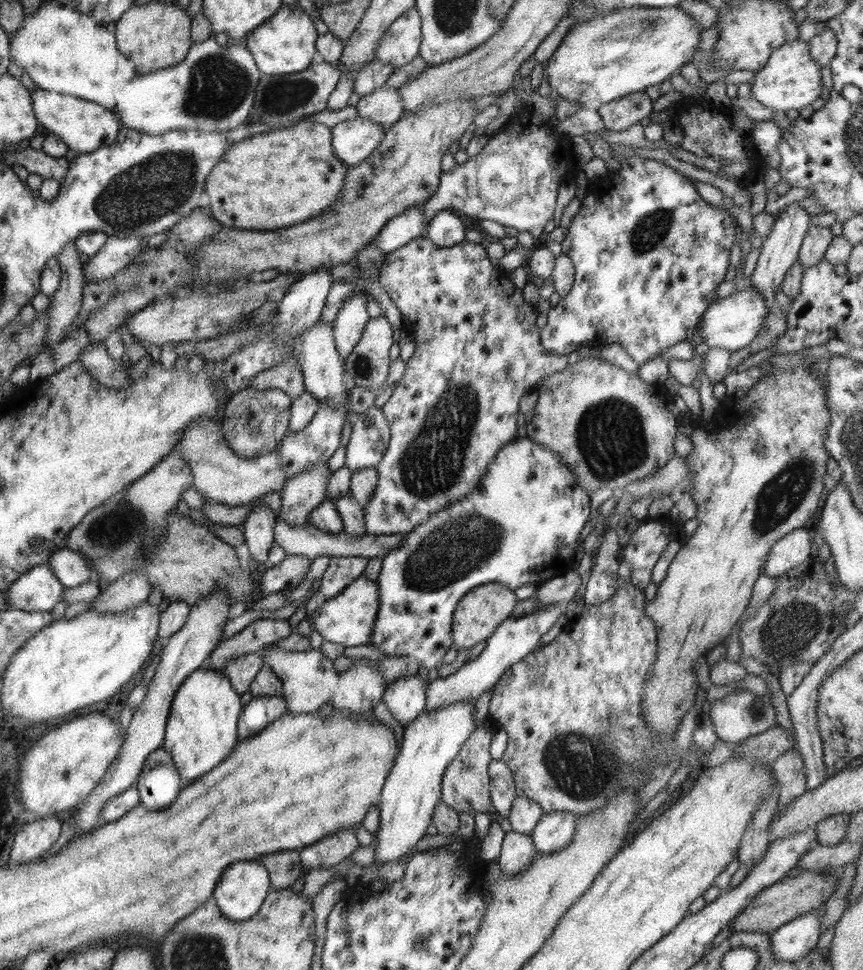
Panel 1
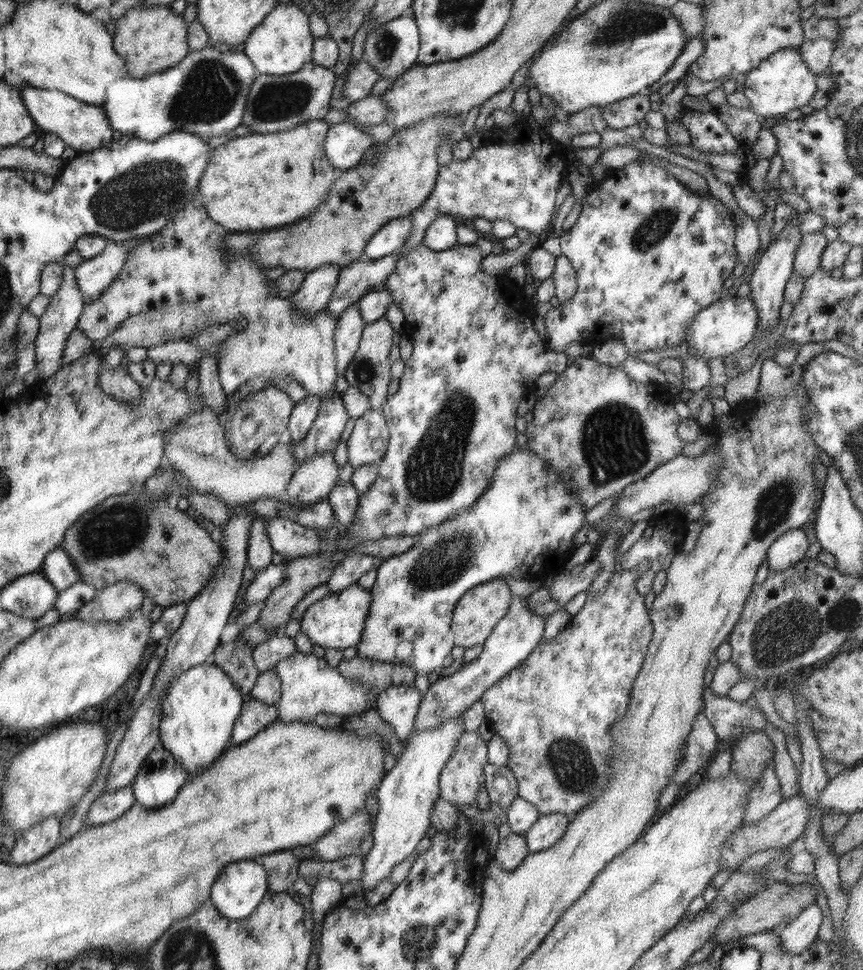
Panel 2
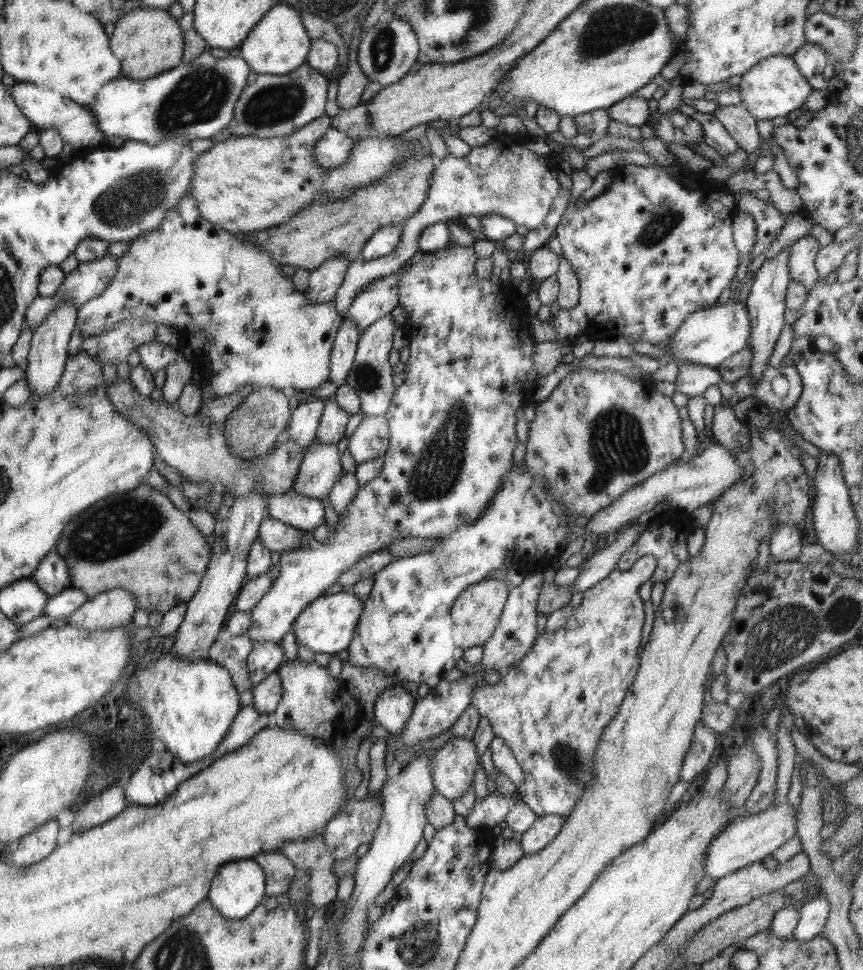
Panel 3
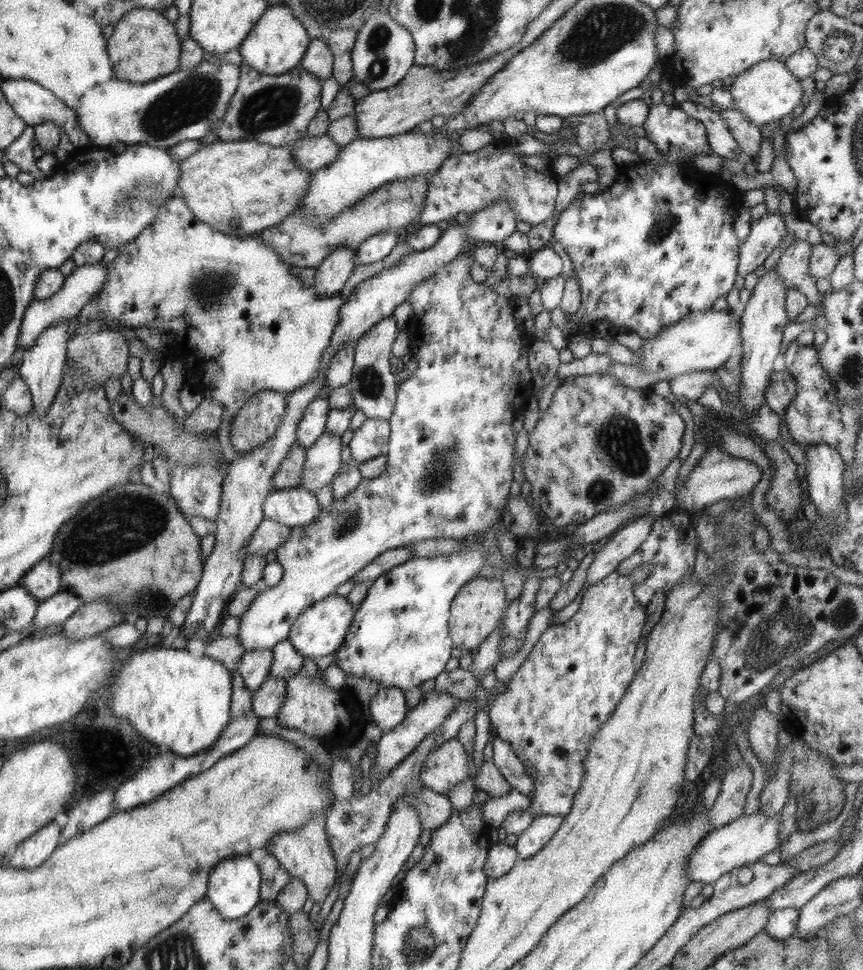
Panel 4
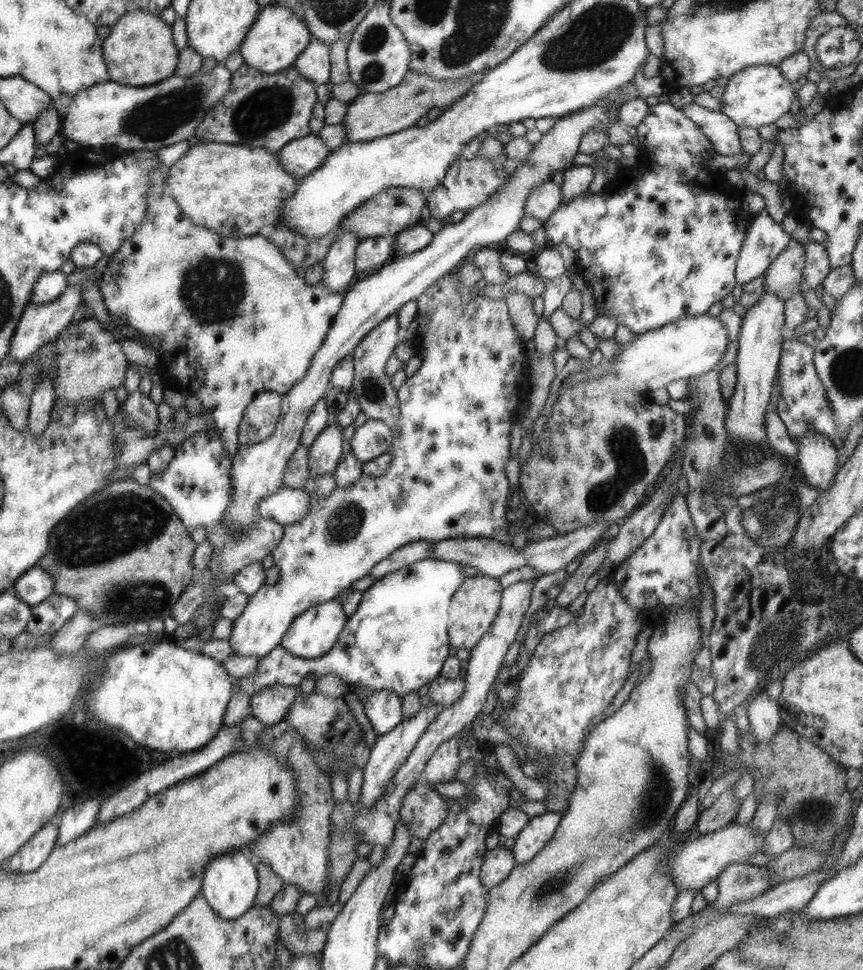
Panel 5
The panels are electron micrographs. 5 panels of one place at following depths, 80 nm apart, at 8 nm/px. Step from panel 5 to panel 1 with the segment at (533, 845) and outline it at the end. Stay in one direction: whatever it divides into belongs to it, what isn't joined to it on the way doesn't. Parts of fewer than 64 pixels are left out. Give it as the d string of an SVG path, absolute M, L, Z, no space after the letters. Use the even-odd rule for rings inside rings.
M570 812L544 813L530 834L539 854L558 852L569 845L578 819Z

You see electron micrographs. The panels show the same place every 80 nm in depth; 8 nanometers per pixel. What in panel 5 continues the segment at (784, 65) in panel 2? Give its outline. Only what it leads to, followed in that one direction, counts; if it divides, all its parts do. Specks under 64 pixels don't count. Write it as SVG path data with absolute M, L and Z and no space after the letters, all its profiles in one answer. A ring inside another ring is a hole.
M773 65L752 66L734 74L724 86L720 111L737 126L758 129L760 126L776 122L783 114L790 113L794 100L792 83L782 77L778 67Z

